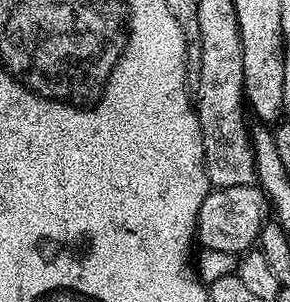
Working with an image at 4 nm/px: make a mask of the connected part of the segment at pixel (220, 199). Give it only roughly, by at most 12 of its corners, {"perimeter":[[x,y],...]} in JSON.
{"perimeter":[[238,183],[211,190],[196,239],[237,256],[259,242],[267,197]]}

